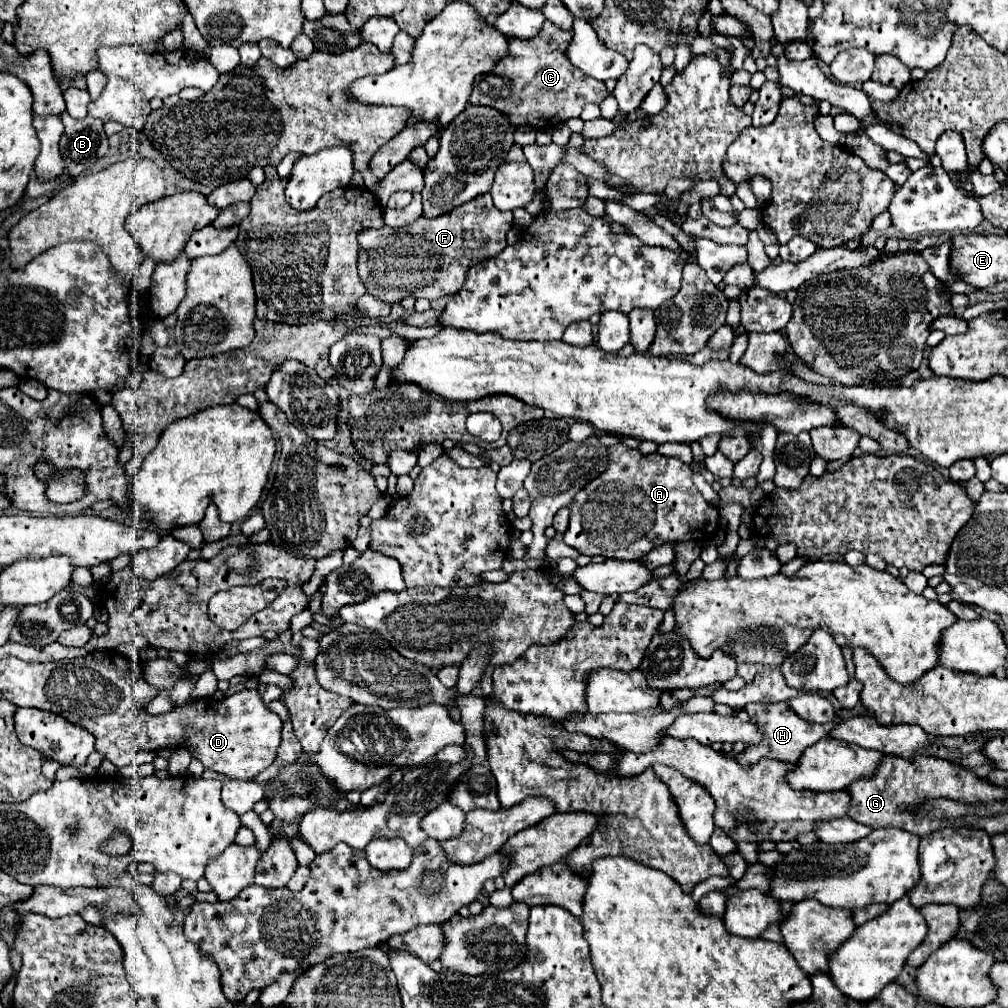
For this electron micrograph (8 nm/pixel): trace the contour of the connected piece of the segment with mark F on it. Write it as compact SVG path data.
M488 193L452 209L450 213L444 213L440 217L428 219L428 217L418 217L414 223L392 229L384 225L382 229L364 229L358 233L358 277L366 287L366 293L372 297L394 305L400 303L404 297L424 297L424 299L440 299L440 297L450 297L456 295L458 289L464 285L466 271L470 265L476 265L488 257L494 257L506 247L506 233L512 227L512 213L500 213L492 205L492 197Z

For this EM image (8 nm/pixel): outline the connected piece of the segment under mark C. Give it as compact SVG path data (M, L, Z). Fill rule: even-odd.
M546 21L540 33L530 39L510 37L508 57L500 59L490 73L478 77L470 103L494 107L508 113L516 127L528 125L534 129L552 129L570 117L580 117L586 103L602 103L608 97L606 85L596 79L584 79L568 57L564 57L570 39L572 31L556 29L550 21ZM576 73L580 73L580 77L576 77Z

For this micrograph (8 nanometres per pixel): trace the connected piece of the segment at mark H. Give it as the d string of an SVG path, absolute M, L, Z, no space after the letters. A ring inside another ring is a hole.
M752 703L752 705L746 705L746 713L750 715L750 721L762 731L762 741L756 743L756 745L748 745L742 753L736 755L736 761L740 761L740 765L754 765L764 757L778 759L778 761L784 761L784 763L796 763L800 753L806 747L828 737L832 723L834 723L834 721L830 721L828 725L808 723L808 721L800 719L794 713L794 709L788 707L788 703Z

